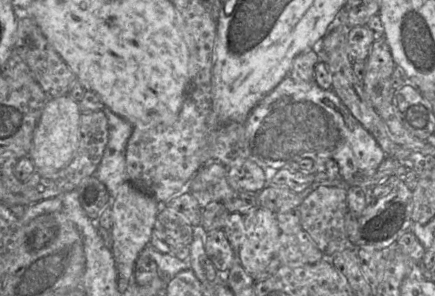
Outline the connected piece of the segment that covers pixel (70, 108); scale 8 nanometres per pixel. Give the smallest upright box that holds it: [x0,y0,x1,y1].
[28,95,80,175]

